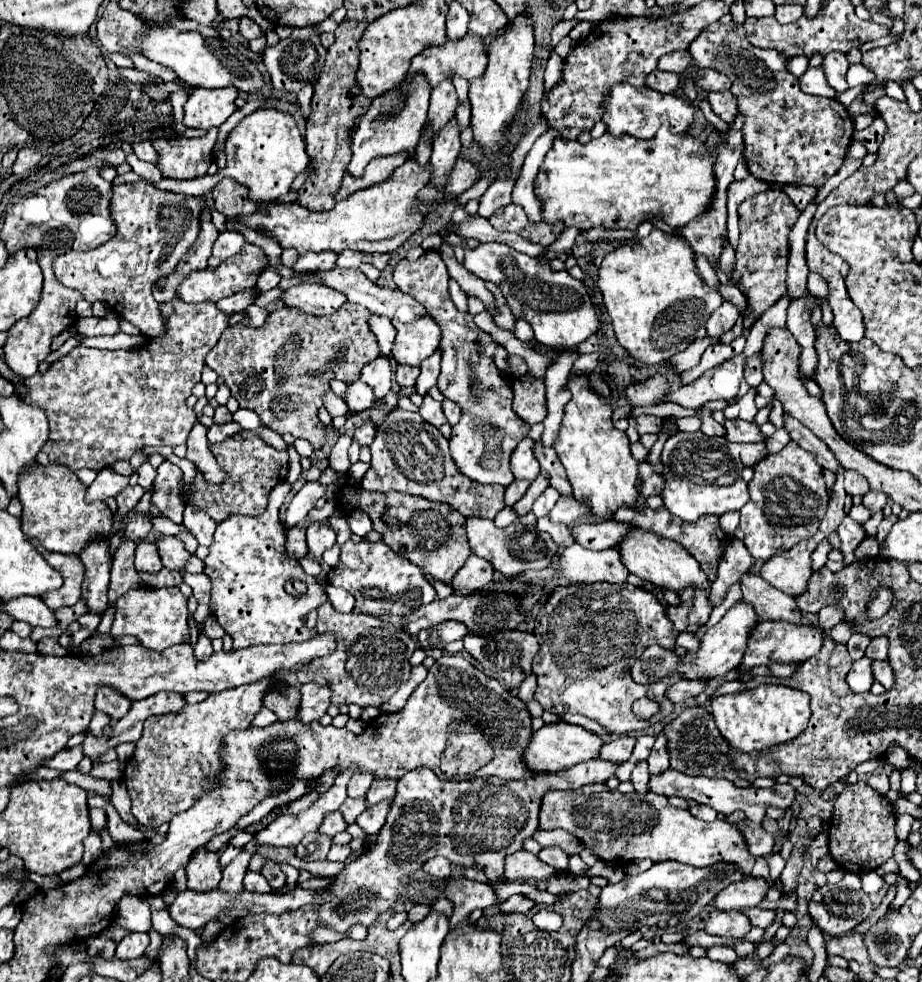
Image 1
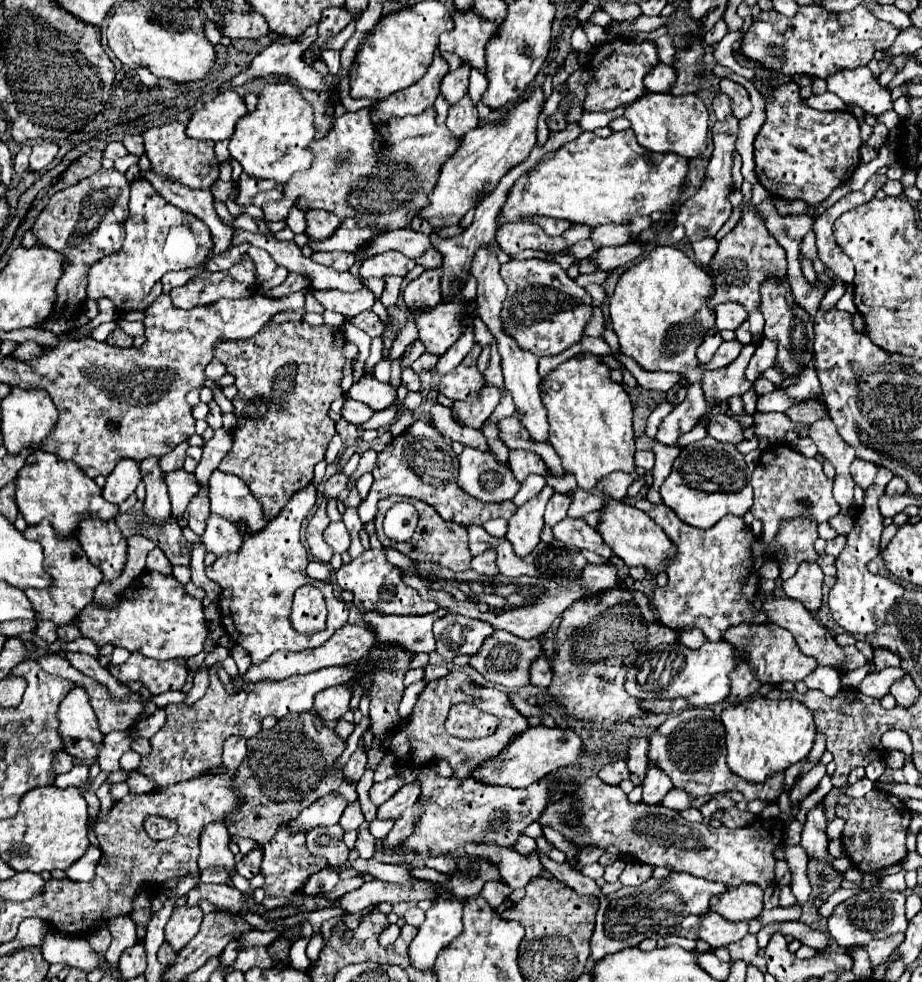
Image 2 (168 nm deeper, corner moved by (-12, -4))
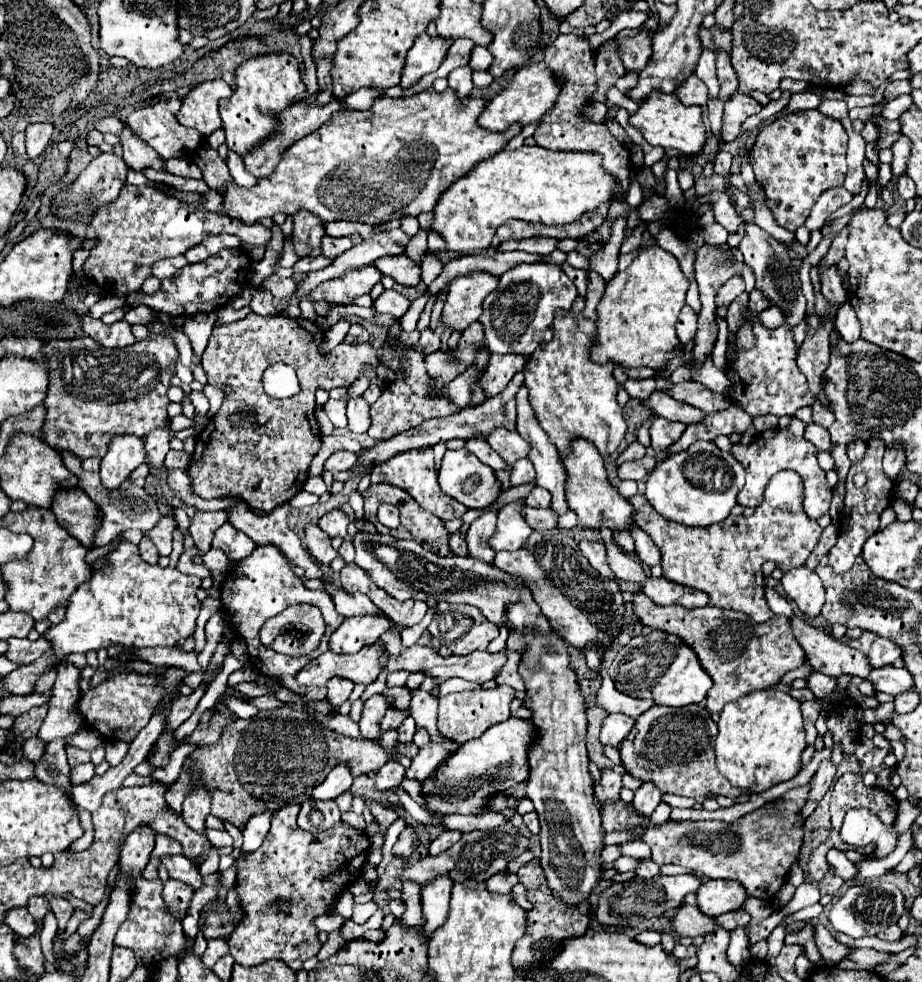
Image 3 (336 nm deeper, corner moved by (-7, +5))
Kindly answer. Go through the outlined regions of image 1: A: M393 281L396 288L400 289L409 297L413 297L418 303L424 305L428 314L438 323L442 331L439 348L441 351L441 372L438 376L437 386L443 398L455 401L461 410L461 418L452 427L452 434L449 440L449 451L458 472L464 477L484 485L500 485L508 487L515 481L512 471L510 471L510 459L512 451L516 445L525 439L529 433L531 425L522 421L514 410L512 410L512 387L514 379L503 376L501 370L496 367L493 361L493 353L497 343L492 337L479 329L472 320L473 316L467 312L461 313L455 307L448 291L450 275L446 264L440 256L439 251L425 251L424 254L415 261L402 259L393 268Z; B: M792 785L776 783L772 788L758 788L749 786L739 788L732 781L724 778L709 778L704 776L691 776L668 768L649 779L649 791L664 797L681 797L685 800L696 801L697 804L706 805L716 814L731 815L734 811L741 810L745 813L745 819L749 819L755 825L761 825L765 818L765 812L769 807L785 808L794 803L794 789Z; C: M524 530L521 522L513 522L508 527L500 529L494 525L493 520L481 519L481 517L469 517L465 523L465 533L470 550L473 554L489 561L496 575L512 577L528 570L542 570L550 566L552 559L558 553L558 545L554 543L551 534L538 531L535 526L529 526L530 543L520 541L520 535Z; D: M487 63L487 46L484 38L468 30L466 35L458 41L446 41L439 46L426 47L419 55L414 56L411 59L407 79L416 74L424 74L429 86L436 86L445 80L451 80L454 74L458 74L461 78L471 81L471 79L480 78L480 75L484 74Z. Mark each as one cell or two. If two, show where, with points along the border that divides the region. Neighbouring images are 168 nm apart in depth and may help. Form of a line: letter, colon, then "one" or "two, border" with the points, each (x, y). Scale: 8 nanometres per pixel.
A: one
B: one
C: one
D: one

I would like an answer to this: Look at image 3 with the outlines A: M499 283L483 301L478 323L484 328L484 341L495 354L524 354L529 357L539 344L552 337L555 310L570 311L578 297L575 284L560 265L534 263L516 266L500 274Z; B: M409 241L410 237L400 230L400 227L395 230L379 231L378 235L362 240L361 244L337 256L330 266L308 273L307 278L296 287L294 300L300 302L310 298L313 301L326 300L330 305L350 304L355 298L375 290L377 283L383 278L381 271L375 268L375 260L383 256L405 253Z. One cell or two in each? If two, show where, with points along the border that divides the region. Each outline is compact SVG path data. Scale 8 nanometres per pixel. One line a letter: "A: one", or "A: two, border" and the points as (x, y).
A: one
B: two, border (373, 264), (367, 263), (354, 266), (344, 274), (321, 281), (308, 294), (309, 297)

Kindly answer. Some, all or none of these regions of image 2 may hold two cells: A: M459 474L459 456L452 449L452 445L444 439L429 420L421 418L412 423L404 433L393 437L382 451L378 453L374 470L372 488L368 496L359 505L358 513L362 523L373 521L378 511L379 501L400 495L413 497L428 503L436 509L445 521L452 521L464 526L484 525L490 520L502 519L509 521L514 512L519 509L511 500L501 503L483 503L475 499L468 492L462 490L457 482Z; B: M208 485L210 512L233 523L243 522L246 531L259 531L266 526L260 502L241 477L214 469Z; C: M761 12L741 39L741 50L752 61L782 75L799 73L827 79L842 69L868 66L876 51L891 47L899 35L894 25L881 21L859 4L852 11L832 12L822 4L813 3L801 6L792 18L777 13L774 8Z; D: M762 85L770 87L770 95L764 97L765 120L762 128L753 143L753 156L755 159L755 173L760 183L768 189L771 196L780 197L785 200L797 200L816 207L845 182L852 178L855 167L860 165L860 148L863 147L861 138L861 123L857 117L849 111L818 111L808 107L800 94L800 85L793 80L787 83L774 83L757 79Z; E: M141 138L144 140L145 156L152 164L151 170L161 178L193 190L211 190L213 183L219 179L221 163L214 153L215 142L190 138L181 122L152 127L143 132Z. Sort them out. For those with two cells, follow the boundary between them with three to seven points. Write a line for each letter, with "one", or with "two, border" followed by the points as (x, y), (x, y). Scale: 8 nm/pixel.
A: one
B: one
C: one
D: one
E: one

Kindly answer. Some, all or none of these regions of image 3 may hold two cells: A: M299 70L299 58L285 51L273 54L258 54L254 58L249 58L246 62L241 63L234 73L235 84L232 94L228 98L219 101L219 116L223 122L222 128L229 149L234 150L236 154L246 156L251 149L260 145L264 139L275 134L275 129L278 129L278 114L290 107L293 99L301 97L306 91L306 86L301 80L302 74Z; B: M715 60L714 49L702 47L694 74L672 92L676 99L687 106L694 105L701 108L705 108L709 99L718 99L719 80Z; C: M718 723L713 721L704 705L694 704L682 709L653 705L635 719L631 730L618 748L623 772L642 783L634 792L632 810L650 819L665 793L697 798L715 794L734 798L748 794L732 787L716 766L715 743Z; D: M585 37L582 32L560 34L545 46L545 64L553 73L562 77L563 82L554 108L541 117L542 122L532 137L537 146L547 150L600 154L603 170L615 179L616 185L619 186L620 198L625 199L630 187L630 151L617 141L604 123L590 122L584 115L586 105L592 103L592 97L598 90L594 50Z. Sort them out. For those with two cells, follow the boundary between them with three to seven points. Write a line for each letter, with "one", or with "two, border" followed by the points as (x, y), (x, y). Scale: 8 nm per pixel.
A: one
B: two, border (694, 72), (706, 86), (707, 95), (710, 98)
C: two, border (642, 783), (650, 781), (662, 793)
D: one

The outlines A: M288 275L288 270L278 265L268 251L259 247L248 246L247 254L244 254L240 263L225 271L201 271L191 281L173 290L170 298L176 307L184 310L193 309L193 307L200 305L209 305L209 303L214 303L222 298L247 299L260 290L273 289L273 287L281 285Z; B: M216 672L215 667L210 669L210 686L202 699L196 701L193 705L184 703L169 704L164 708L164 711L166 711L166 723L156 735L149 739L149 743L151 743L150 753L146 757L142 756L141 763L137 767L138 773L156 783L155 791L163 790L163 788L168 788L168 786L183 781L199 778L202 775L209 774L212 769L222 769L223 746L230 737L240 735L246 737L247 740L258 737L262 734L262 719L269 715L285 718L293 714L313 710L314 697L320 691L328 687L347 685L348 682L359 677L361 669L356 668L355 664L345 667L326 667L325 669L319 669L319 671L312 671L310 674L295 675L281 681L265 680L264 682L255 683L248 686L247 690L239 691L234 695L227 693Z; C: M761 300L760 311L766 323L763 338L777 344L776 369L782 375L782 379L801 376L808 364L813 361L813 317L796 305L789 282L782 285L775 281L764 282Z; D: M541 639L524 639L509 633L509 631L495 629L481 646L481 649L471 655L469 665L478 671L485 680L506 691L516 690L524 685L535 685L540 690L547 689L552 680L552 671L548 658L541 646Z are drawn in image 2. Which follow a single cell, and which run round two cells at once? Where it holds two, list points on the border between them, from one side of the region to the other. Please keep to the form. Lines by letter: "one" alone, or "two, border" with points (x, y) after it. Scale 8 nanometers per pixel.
A: two, border (247, 253), (255, 264), (256, 284), (260, 289)
B: one
C: one
D: two, border (544, 656), (540, 656), (529, 667), (530, 682)

